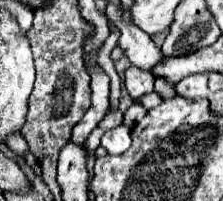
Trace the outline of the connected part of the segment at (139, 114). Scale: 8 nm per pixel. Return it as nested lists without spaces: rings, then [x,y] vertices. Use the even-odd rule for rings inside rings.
[[[133,103],[124,113],[123,124],[133,128],[147,114],[147,110],[138,103]]]

